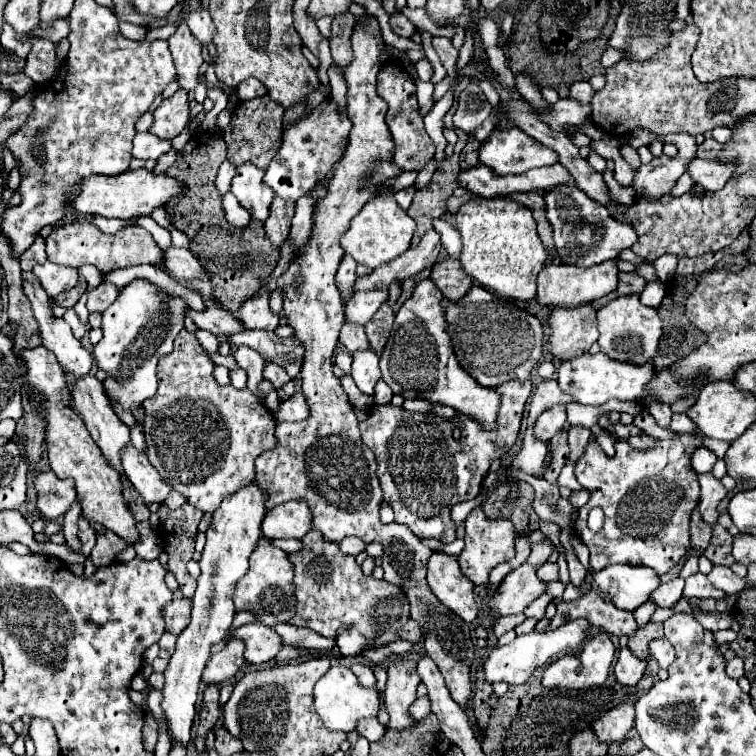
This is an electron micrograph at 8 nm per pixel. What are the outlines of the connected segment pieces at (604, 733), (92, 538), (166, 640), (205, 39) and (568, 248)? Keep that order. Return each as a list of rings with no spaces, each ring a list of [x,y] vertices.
[[[620,703],[614,709],[606,711],[598,721],[594,721],[592,729],[600,741],[612,745],[614,741],[622,741],[626,733],[634,727],[634,705]]]
[[[80,517],[80,533],[78,533],[78,537],[80,537],[80,549],[76,551],[76,553],[80,553],[80,555],[84,555],[84,557],[90,557],[90,549],[94,547],[94,543],[96,543],[96,531],[90,527],[90,523],[84,519],[84,517]]]
[[[164,632],[158,644],[160,646],[159,657],[164,660],[169,660],[176,646],[177,636],[169,632]]]
[[[198,7],[194,11],[188,13],[188,27],[194,33],[194,37],[202,43],[202,45],[210,45],[212,43],[212,35],[214,35],[214,23],[212,17],[208,13],[206,7]]]
[[[558,185],[546,193],[546,217],[554,229],[556,251],[566,265],[592,267],[610,259],[616,259],[622,249],[628,249],[636,241],[636,233],[630,225],[618,223],[610,217],[608,209],[594,199],[586,197],[576,185]]]

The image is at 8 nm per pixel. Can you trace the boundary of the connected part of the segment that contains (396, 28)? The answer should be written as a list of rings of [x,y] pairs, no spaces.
[[[392,15],[390,17],[390,27],[392,27],[392,31],[394,33],[398,33],[400,37],[412,37],[414,33],[416,33],[416,27],[408,21],[408,17],[404,17],[404,15]]]

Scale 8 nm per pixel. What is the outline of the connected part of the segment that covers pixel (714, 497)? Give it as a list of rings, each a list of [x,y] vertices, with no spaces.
[[[704,473],[698,479],[700,479],[700,487],[702,487],[702,497],[700,497],[698,511],[700,511],[702,519],[712,527],[718,521],[718,509],[716,507],[726,497],[728,491],[712,473]]]

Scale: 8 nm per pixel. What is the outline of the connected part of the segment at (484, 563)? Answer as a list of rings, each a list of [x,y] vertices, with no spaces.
[[[477,506],[468,515],[464,525],[464,553],[460,553],[460,557],[458,557],[460,571],[474,585],[486,585],[492,567],[496,567],[502,561],[510,561],[516,555],[516,551],[514,551],[514,527],[512,527],[512,523],[508,519],[496,519],[496,521],[486,519],[481,506]]]

